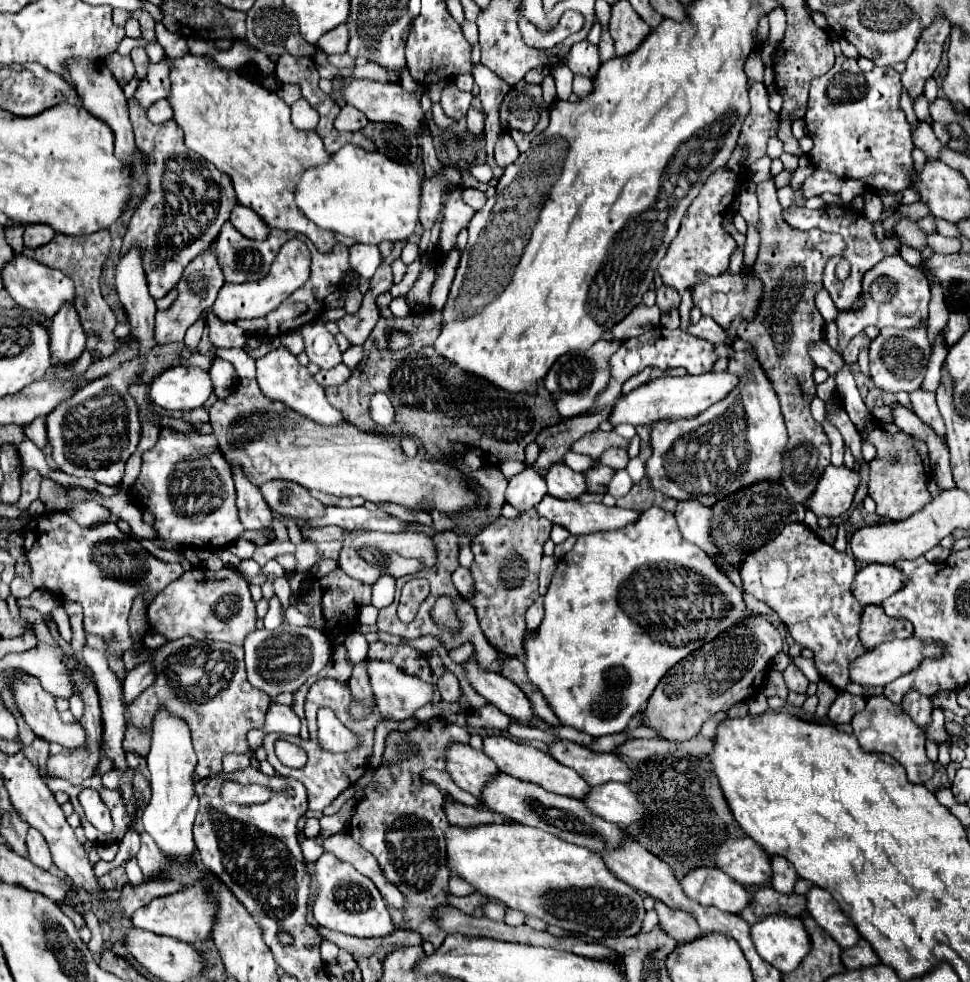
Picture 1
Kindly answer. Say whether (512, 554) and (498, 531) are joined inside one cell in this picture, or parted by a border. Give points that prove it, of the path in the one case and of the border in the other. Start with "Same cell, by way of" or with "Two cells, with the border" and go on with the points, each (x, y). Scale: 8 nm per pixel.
Same cell, by way of (509, 544)

